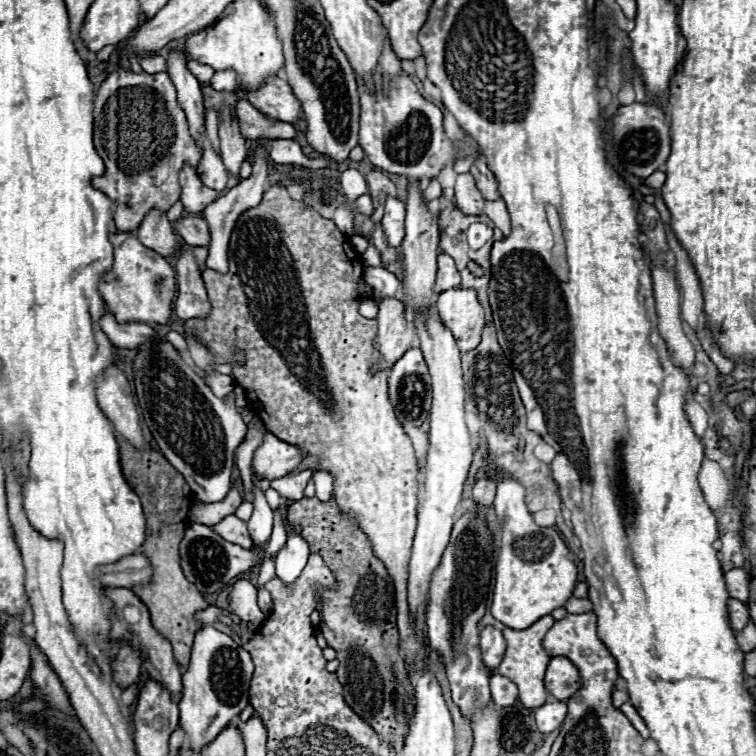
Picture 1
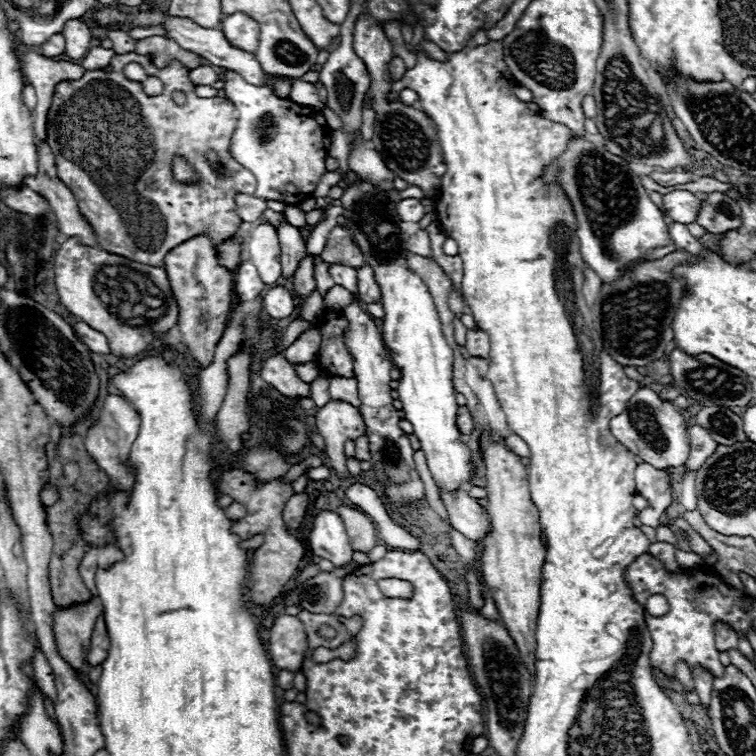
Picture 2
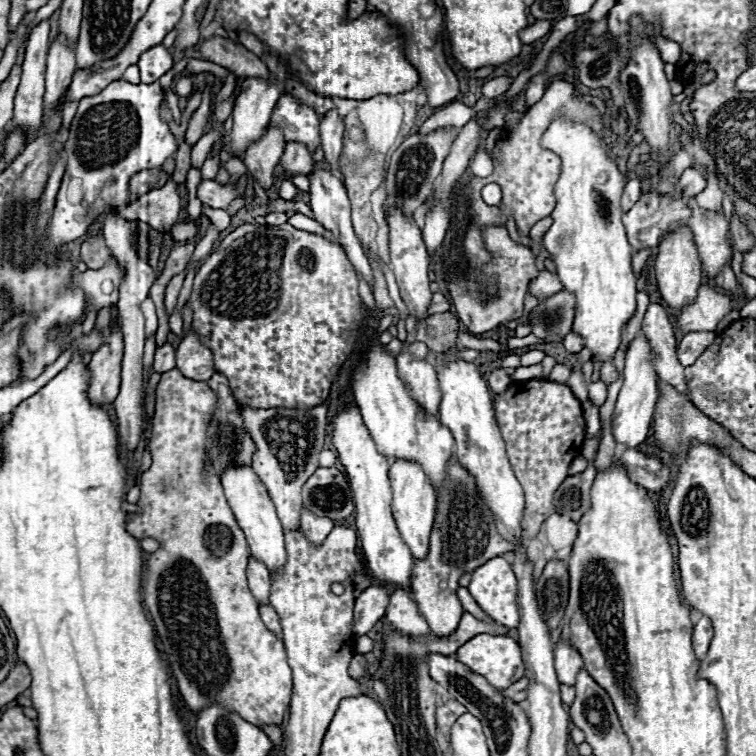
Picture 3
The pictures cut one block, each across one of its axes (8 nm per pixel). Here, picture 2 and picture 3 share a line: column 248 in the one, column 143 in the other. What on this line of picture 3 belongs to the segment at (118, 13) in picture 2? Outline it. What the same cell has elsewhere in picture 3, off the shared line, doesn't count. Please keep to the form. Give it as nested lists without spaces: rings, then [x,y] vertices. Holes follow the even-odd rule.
[[[162,44],[152,46],[150,50],[146,50],[138,60],[138,68],[140,68],[144,84],[152,84],[154,80],[162,78],[172,66],[174,66],[172,56]]]

